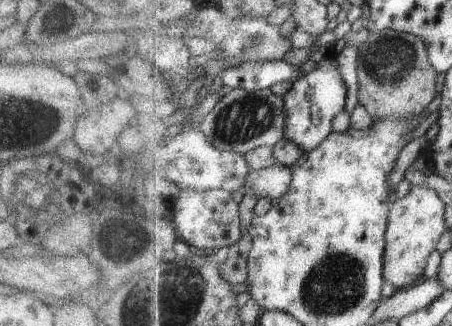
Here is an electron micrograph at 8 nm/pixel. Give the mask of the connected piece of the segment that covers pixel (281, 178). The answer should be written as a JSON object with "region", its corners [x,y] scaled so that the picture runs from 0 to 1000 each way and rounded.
{"region":[[[611,500],[580,521],[558,521],[542,574],[562,574],[575,607],[619,613],[642,583],[648,531],[644,512]]]}

